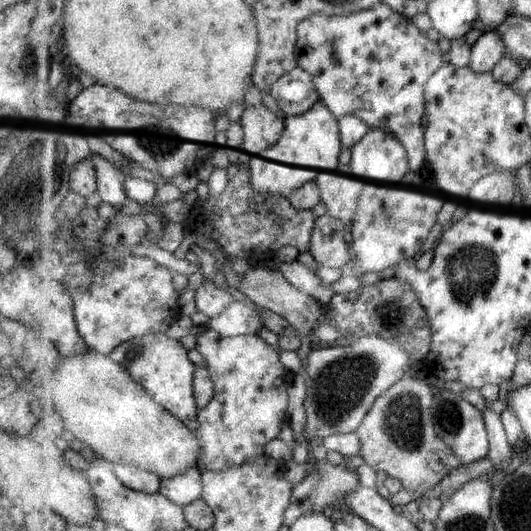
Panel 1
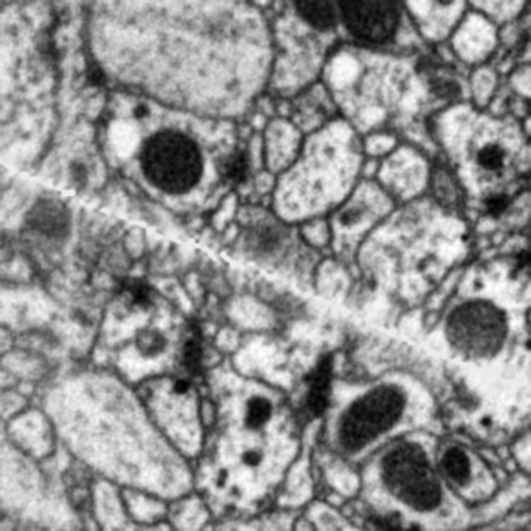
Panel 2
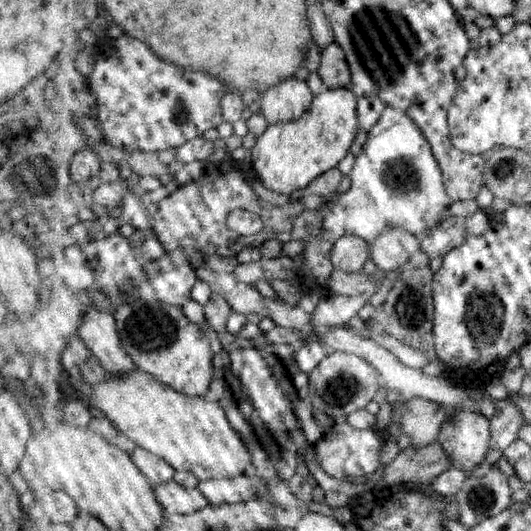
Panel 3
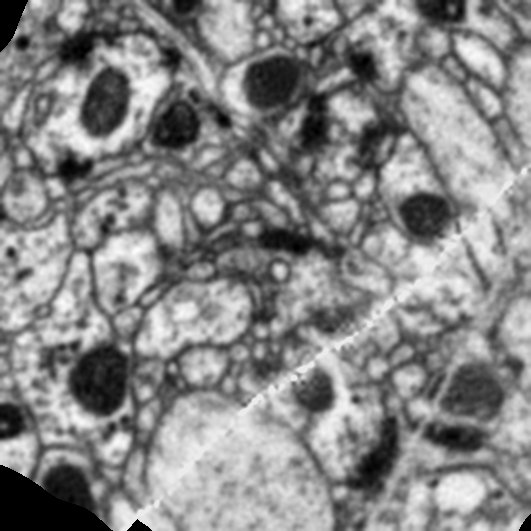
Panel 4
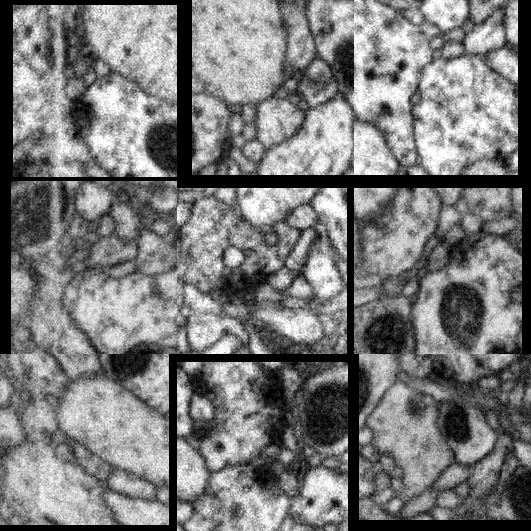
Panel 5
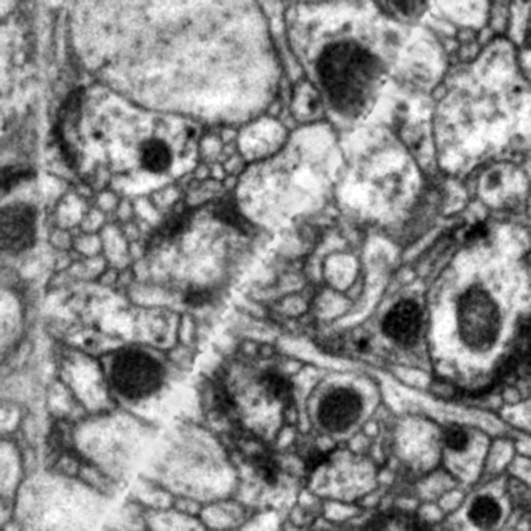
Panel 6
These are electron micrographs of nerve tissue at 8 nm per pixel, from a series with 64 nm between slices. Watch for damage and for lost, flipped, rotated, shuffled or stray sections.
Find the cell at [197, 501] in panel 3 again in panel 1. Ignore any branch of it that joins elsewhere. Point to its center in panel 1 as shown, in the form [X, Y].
[155, 520]

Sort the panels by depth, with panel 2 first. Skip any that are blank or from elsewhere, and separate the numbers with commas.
2, 1, 5, 4, 6, 3

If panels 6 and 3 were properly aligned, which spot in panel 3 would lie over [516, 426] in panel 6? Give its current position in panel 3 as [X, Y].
[517, 412]

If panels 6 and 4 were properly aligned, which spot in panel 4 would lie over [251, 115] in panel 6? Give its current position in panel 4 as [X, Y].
[202, 386]

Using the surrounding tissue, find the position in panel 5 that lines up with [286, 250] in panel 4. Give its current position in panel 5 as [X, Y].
[237, 278]

